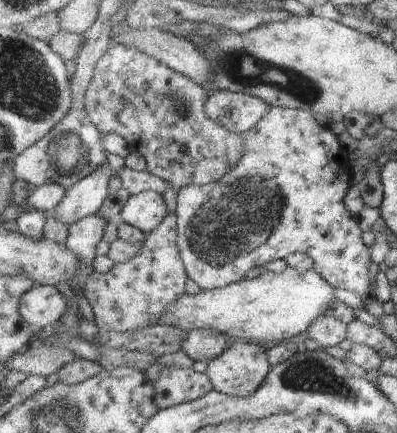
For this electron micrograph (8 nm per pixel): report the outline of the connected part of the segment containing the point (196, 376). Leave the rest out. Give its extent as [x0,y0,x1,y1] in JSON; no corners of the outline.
[154,368,214,409]

